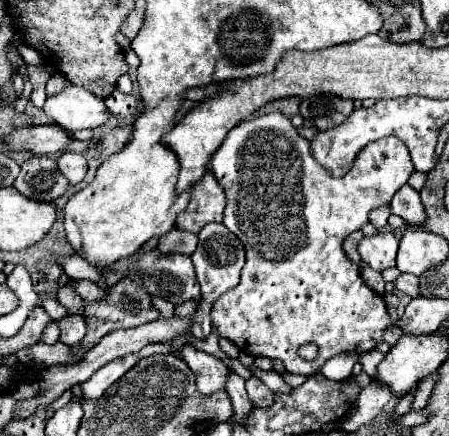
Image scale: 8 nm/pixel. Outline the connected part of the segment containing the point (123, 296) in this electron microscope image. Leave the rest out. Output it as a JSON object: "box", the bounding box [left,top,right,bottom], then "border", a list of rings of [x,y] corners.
{"box":[80,279,160,351],"border":[[[122,279],[108,291],[108,299],[104,303],[86,303],[84,317],[88,321],[88,333],[80,341],[80,349],[84,349],[84,351],[92,349],[106,333],[110,333],[114,329],[128,329],[128,327],[138,327],[138,325],[156,321],[160,317],[160,311],[150,303],[150,299],[152,297],[142,289],[142,285],[138,281]]]}

